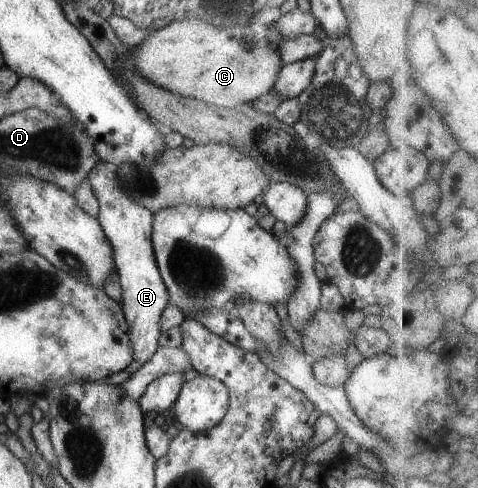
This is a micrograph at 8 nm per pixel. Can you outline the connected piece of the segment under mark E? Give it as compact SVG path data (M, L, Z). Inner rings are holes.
M99 161L90 170L86 179L94 188L99 201L96 217L113 249L115 273L121 285L121 306L128 322L134 360L146 363L160 345L162 312L170 305L169 293L158 269L153 243L153 213L136 205L119 185L117 167Z

